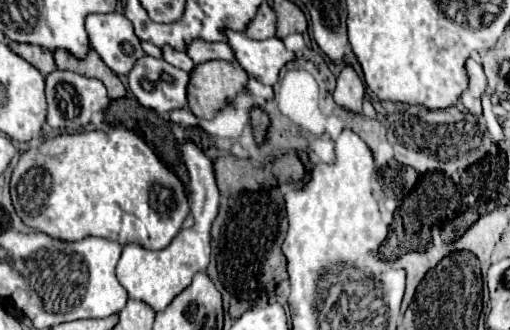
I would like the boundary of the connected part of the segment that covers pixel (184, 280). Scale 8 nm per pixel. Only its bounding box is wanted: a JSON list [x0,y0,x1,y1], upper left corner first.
[116,143,220,311]

